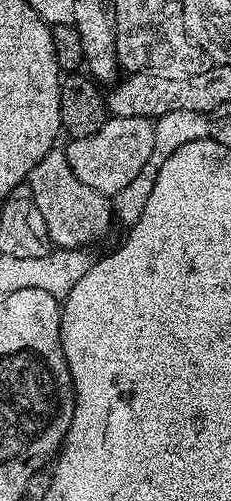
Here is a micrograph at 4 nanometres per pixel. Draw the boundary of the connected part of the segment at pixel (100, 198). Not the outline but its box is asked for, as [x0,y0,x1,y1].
[27,150,115,248]

